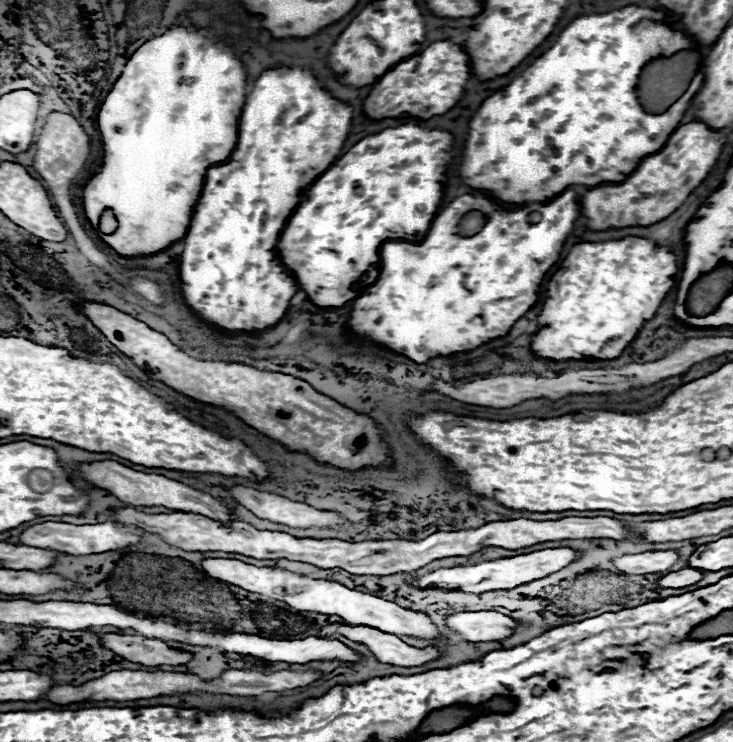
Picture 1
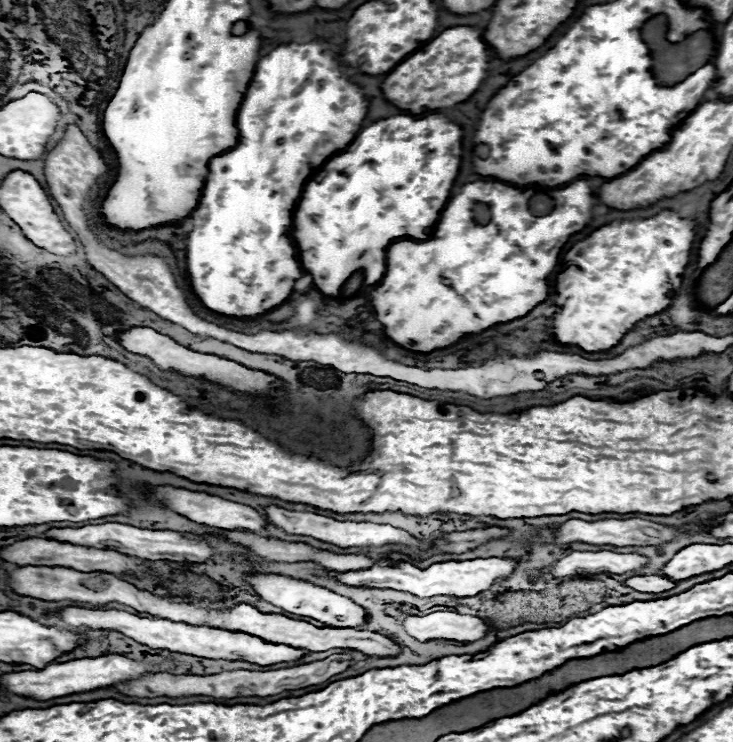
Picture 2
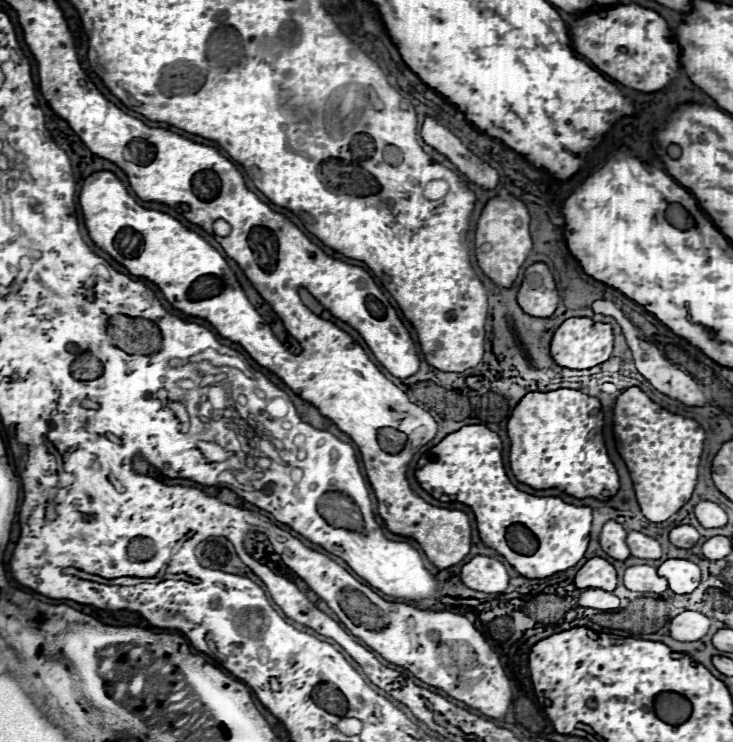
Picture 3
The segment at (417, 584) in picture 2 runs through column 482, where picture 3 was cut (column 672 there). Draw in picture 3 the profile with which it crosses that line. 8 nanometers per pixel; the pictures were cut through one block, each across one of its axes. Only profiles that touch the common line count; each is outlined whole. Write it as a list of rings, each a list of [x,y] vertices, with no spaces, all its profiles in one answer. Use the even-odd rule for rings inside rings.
[[[684,558],[666,560],[658,568],[658,574],[668,580],[670,590],[676,594],[690,594],[700,584],[700,568]]]

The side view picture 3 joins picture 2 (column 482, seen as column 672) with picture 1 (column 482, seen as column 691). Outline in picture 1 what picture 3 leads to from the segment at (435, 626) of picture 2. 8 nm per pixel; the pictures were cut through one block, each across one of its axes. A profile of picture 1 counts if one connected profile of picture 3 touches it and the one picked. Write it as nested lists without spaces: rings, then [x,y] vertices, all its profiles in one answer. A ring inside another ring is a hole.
[[[492,610],[458,612],[446,616],[448,630],[460,634],[466,642],[494,642],[512,634],[516,622],[510,616]]]

